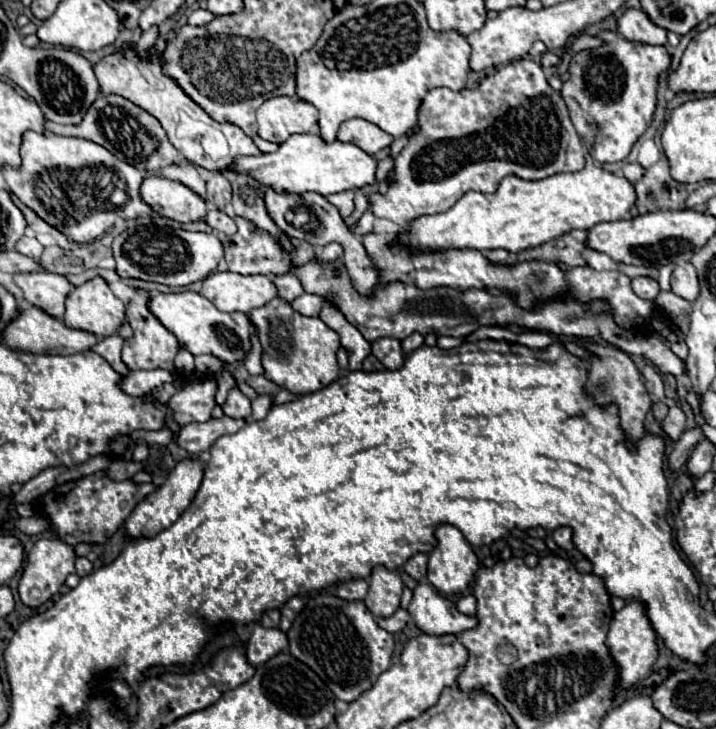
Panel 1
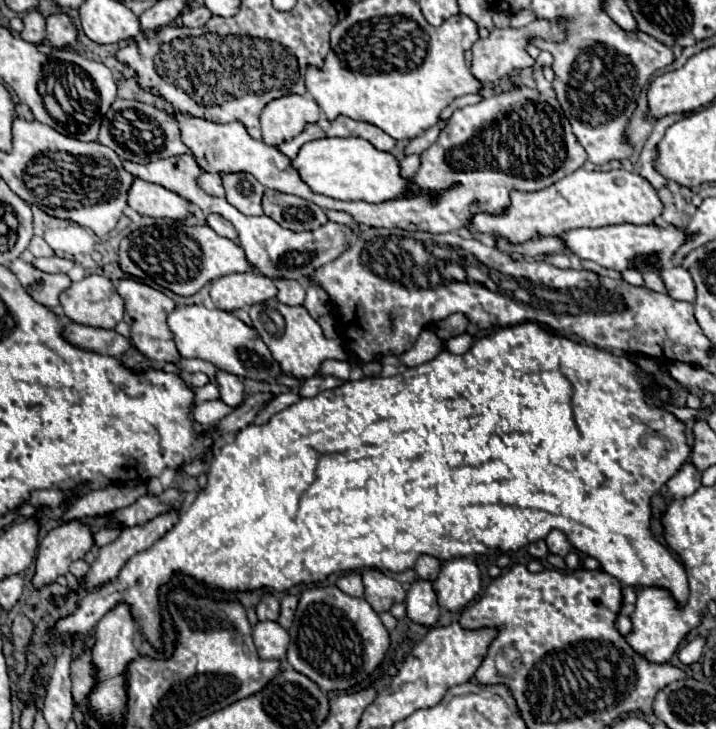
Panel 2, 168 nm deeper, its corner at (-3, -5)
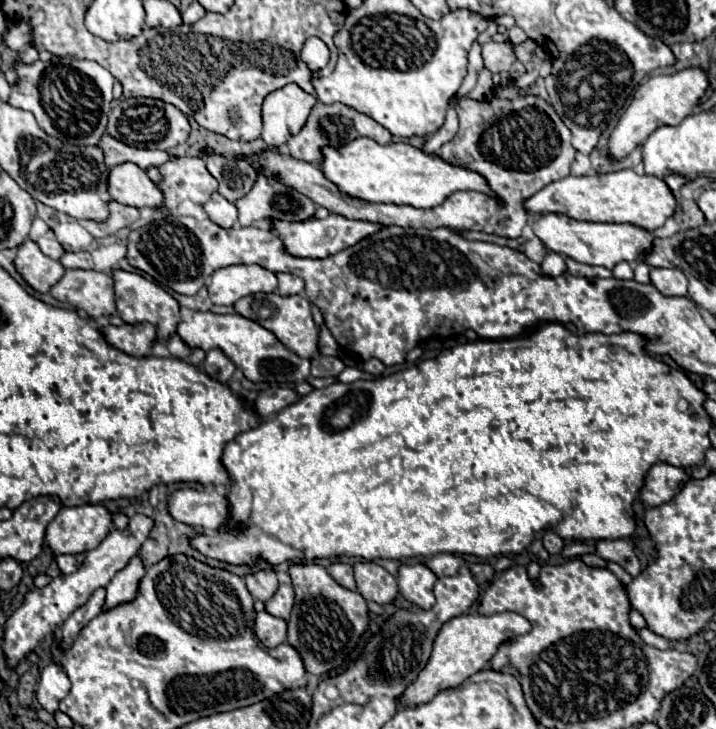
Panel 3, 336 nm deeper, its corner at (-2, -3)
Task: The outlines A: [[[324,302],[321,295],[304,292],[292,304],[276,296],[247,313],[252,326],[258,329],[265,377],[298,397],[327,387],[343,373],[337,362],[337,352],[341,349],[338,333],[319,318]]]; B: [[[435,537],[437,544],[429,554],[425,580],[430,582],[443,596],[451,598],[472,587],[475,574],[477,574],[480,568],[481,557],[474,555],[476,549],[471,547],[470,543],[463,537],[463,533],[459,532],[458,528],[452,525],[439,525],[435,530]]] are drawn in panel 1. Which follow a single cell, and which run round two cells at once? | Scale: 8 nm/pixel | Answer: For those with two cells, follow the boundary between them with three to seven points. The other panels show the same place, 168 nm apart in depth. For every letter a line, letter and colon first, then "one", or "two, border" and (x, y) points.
A: two, border (291, 304), (301, 314), (318, 317)
B: one

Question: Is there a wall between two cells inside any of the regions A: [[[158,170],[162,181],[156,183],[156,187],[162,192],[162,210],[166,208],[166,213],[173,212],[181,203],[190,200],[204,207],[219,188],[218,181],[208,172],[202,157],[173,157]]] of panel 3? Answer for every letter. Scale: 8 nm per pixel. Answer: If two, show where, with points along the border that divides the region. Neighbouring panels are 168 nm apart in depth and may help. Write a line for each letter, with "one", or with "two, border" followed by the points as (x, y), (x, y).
A: one

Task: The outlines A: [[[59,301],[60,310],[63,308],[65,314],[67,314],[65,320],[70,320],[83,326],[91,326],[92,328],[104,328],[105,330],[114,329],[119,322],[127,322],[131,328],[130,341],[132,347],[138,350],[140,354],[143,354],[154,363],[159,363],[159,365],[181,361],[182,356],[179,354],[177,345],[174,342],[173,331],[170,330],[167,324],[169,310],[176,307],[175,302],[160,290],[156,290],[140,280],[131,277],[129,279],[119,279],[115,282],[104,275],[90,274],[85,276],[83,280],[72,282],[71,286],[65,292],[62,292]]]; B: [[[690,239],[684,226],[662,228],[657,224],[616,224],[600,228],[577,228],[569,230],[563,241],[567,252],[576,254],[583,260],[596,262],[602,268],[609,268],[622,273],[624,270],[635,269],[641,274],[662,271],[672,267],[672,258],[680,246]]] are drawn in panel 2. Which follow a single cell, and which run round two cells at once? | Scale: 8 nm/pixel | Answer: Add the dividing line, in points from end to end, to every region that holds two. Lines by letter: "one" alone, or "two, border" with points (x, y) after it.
A: two, border (116, 282), (116, 291), (124, 303), (124, 320)
B: one

